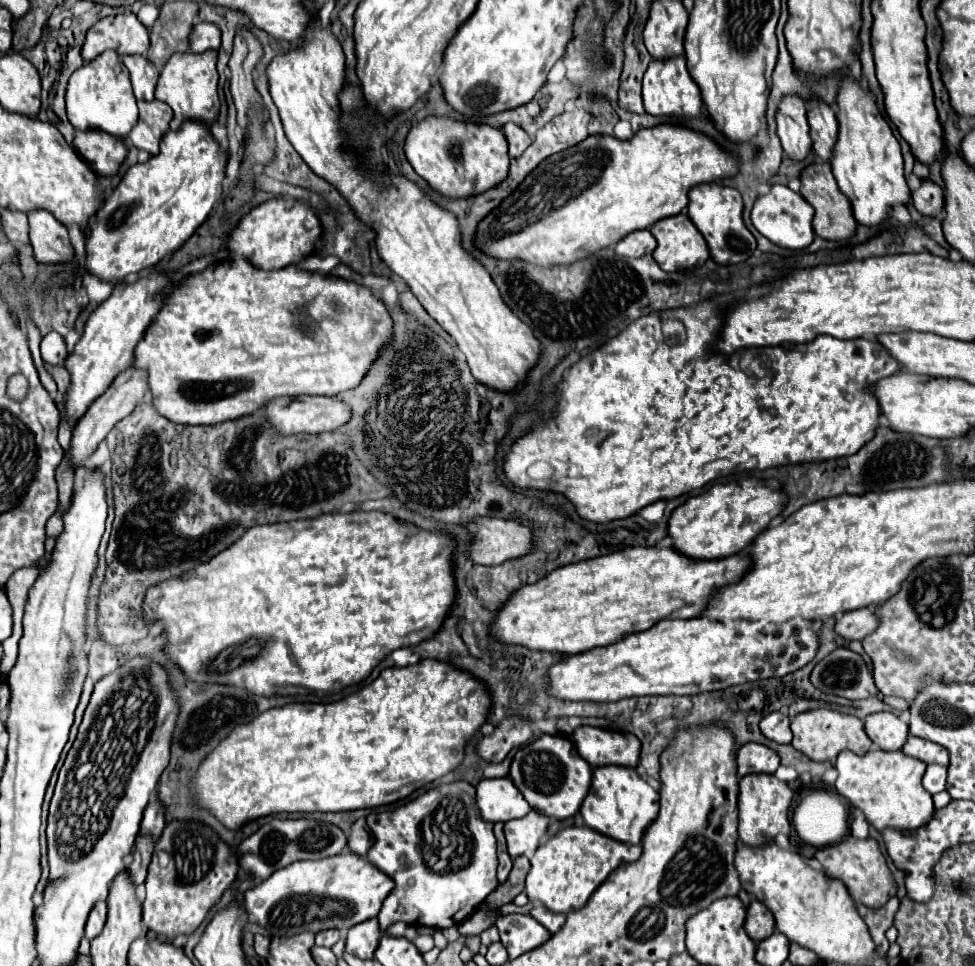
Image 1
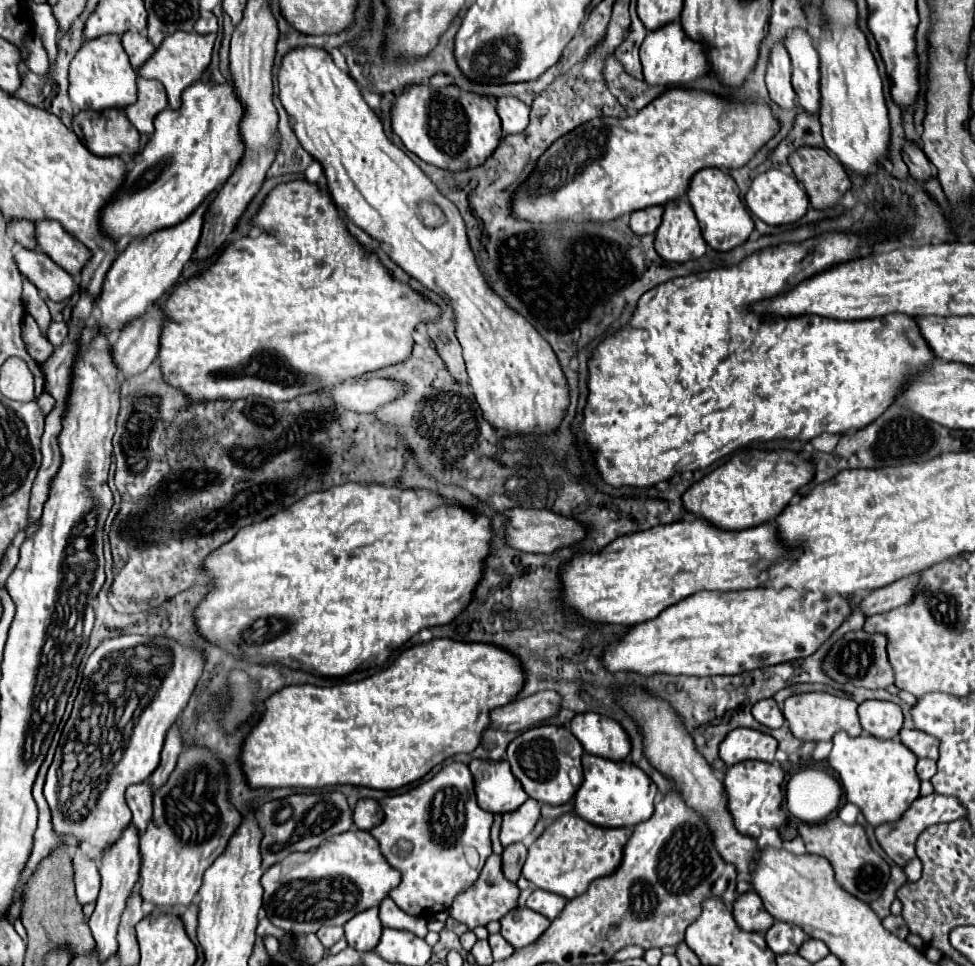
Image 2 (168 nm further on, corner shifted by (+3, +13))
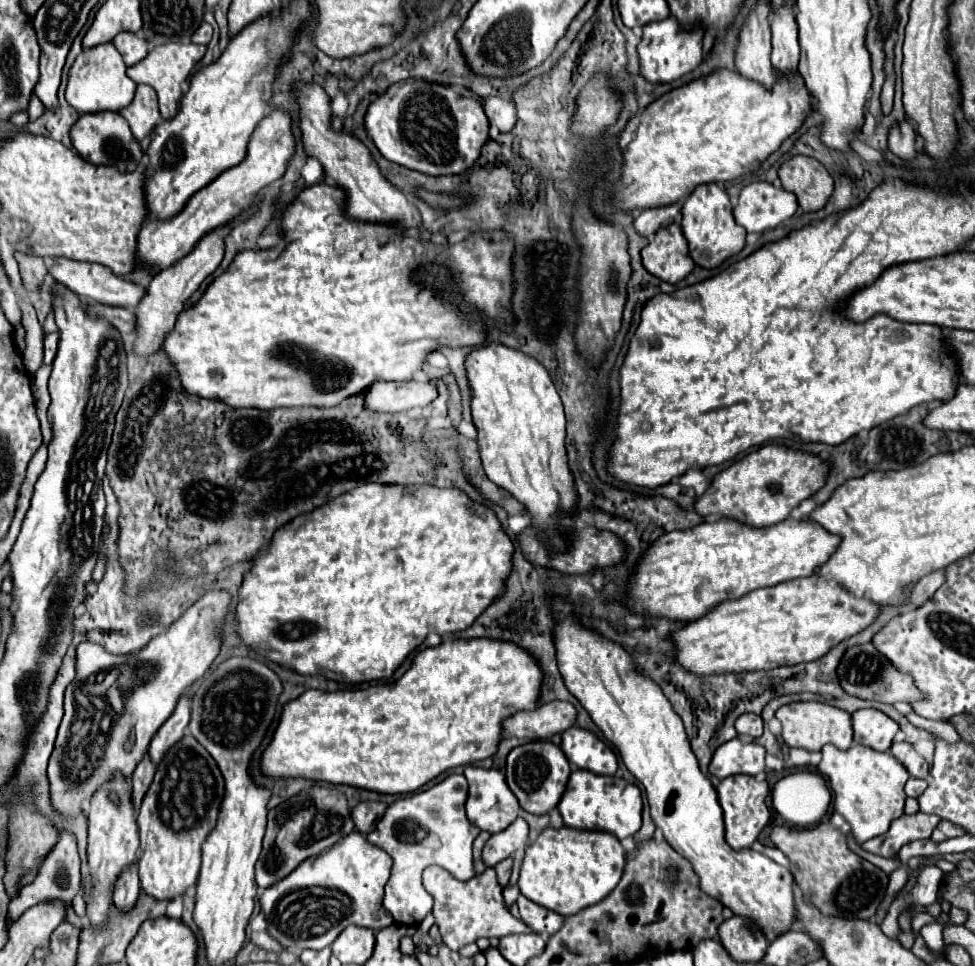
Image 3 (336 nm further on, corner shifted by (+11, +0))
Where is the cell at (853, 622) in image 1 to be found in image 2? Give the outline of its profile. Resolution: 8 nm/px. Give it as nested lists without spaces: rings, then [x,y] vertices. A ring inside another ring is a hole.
[[[909,575],[909,577],[905,577],[893,585],[875,589],[863,597],[863,601],[859,603],[859,609],[865,617],[877,615],[877,613],[887,613],[887,611],[907,603],[913,595],[915,585],[917,585],[917,575]]]

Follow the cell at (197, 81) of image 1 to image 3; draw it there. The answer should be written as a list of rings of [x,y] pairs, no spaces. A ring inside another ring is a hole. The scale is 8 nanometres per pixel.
[[[169,42],[169,44],[161,44],[151,48],[151,52],[137,62],[135,66],[127,68],[127,76],[135,80],[135,84],[149,84],[155,88],[157,96],[159,96],[159,112],[165,120],[173,118],[177,114],[177,106],[181,100],[181,84],[189,78],[193,66],[203,58],[207,46],[199,46],[199,44],[177,44],[177,42]]]

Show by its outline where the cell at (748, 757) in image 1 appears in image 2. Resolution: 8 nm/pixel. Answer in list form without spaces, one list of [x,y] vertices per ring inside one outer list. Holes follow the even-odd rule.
[[[733,729],[721,743],[719,755],[727,765],[735,765],[747,759],[759,759],[773,763],[777,751],[777,741],[755,729]]]

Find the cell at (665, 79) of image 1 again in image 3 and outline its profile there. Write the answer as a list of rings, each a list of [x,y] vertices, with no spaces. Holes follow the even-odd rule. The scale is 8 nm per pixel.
[[[669,16],[661,22],[649,22],[643,26],[643,40],[639,44],[639,58],[641,58],[641,72],[649,82],[673,82],[687,72],[695,70],[703,60],[703,30],[683,30],[681,24]]]

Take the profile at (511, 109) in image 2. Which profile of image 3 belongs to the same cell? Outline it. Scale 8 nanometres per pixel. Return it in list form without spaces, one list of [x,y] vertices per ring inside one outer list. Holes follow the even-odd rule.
[[[489,96],[487,100],[483,100],[483,108],[485,108],[485,114],[489,118],[489,124],[497,126],[501,132],[507,132],[509,128],[513,128],[513,122],[517,122],[513,100]]]

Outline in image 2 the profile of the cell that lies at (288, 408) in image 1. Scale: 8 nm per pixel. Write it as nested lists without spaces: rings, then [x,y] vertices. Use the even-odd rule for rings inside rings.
[[[349,379],[339,387],[333,387],[331,397],[349,411],[373,413],[377,407],[403,393],[403,389],[401,383],[391,379]]]

